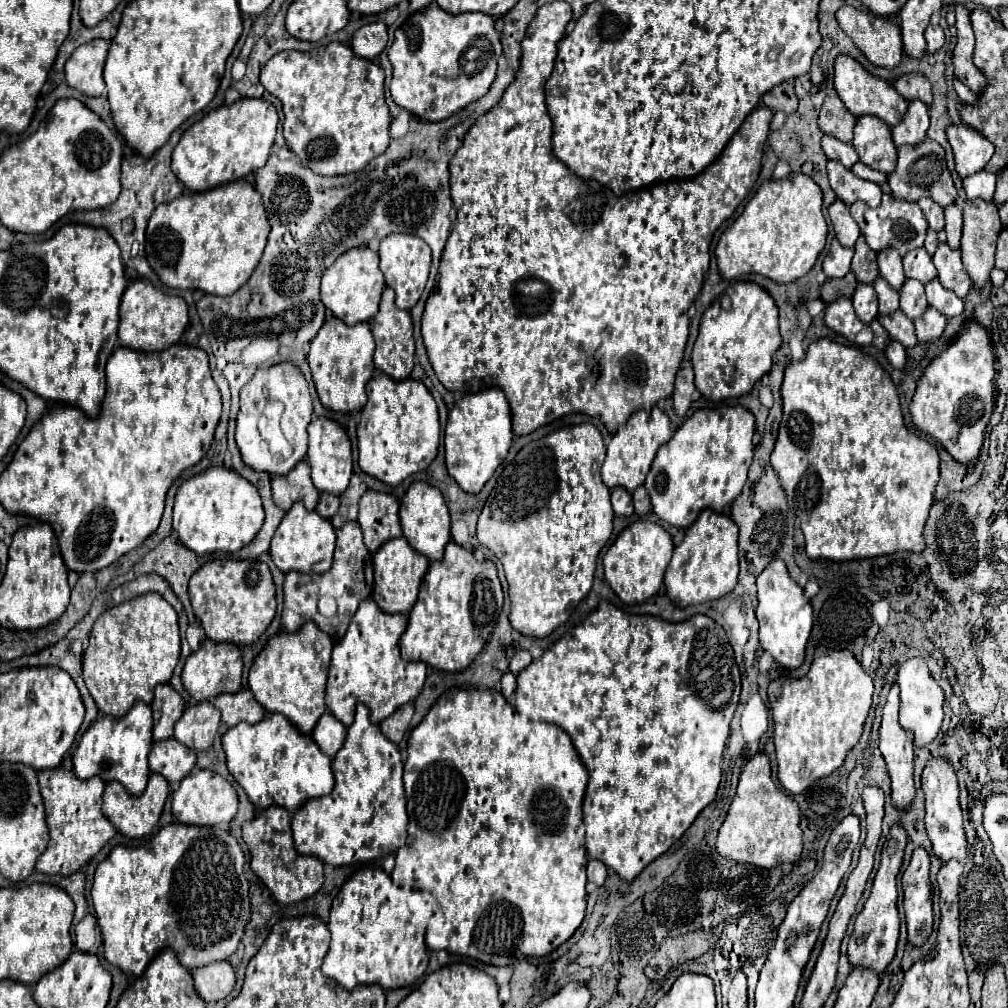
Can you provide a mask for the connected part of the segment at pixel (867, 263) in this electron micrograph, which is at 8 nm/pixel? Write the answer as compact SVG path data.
M864 236L856 240L854 246L854 258L852 258L852 272L856 274L858 282L872 284L878 276L878 264L876 264L876 252L866 244Z

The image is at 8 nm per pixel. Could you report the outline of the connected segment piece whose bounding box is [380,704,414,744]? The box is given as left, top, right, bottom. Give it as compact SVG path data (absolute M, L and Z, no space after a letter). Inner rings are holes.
M408 704L408 706L400 706L400 710L396 710L396 714L390 714L382 724L380 724L380 730L382 734L392 740L394 744L400 744L404 740L404 734L410 726L410 720L412 720L412 714L414 714L414 704Z

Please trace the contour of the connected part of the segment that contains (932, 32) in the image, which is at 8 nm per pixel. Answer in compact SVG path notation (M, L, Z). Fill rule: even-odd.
M930 24L924 32L924 38L928 44L928 52L936 52L944 44L944 30L940 28L940 24Z

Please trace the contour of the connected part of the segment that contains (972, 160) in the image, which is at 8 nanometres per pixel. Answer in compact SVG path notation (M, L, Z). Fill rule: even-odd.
M950 124L946 128L948 142L954 152L956 172L960 176L970 176L984 170L986 162L994 154L994 146L978 130L972 130L964 124Z

